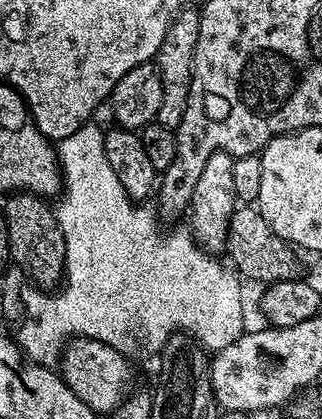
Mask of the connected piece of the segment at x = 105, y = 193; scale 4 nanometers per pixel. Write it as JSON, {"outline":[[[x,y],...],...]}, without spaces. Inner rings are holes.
{"outline":[[[94,121],[85,123],[76,133],[68,133],[68,137],[56,143],[58,165],[62,168],[62,189],[56,214],[66,242],[64,286],[57,293],[47,293],[34,285],[26,285],[23,289],[22,320],[16,334],[22,354],[33,363],[53,368],[72,339],[95,339],[123,353],[136,350],[138,343],[150,351],[161,352],[171,342],[173,331],[187,331],[191,335],[187,336],[199,348],[210,353],[224,349],[224,345],[232,345],[232,341],[244,334],[239,276],[218,260],[221,258],[204,251],[189,230],[170,231],[167,235],[158,231],[159,216],[155,208],[139,205],[131,199],[116,178],[112,165],[108,165],[104,131],[96,124]]]}

